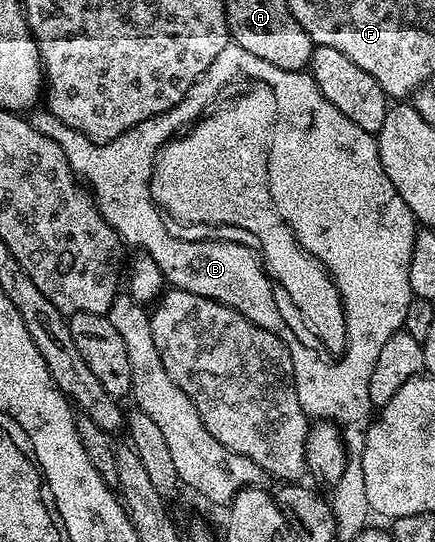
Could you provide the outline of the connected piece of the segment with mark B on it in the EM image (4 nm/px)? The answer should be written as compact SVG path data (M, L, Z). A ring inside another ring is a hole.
M232 42L222 50L219 58L215 58L215 62L211 62L201 79L193 83L189 93L174 108L139 122L139 126L106 144L91 142L91 138L59 122L59 118L47 110L30 111L27 119L31 126L35 126L35 130L39 130L39 134L47 134L47 138L59 142L59 150L67 154L67 162L73 167L74 173L87 185L94 204L101 211L101 217L121 235L126 245L134 244L144 255L155 258L162 276L172 287L231 306L252 324L263 330L272 330L285 343L287 350L293 354L297 393L305 415L318 421L332 421L341 429L348 452L346 469L351 486L351 476L357 476L357 471L361 469L365 433L375 416L371 402L371 373L375 370L375 362L383 346L396 332L404 329L407 306L411 306L415 299L409 271L419 225L413 219L407 202L399 198L399 190L391 186L387 170L383 170L376 135L355 126L347 114L339 114L339 110L335 110L335 106L323 98L319 86L308 71L279 70L279 66L271 66L271 62L255 58L255 54Z

